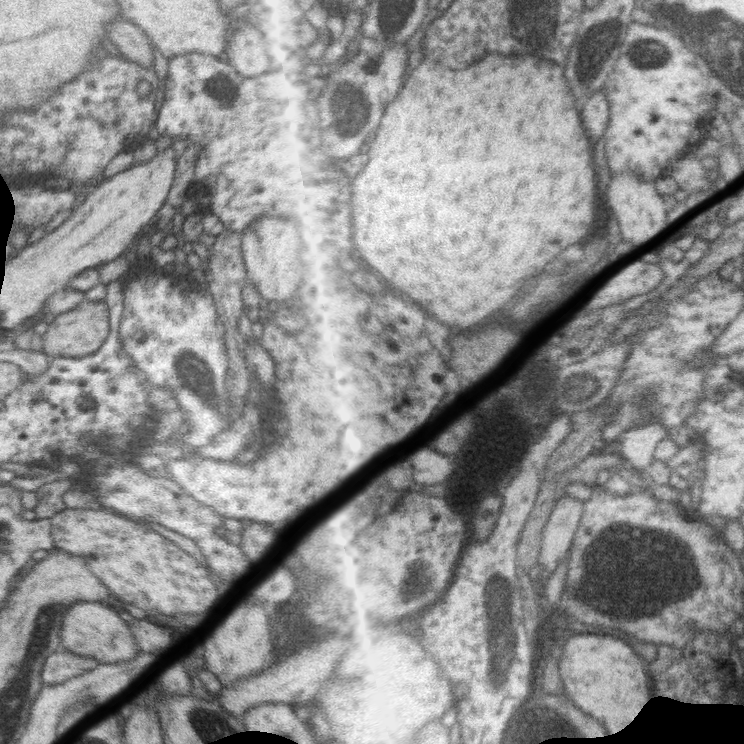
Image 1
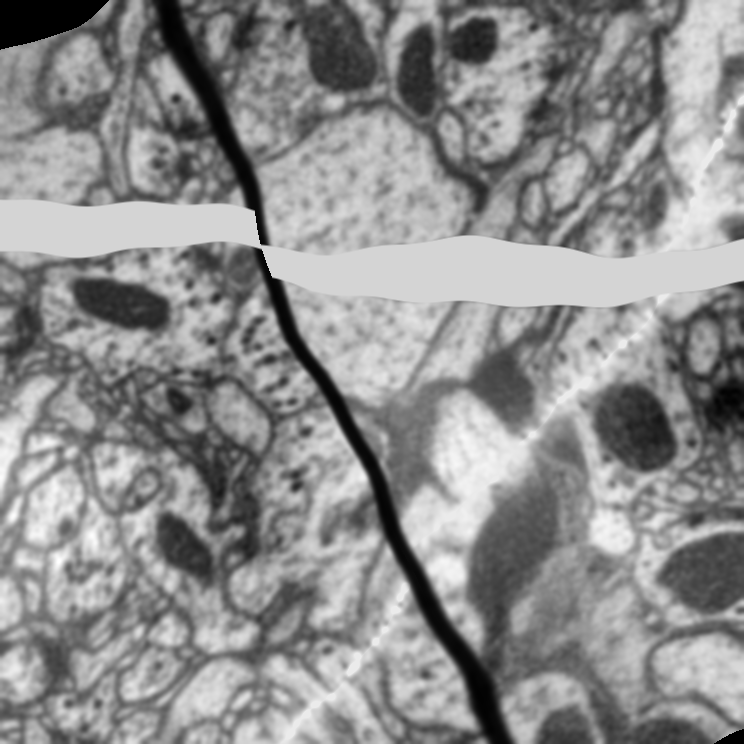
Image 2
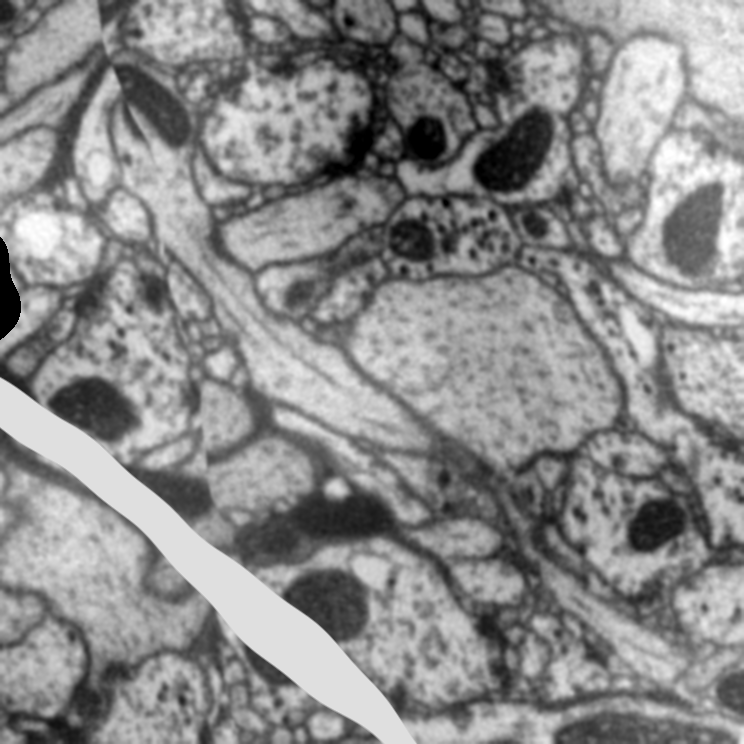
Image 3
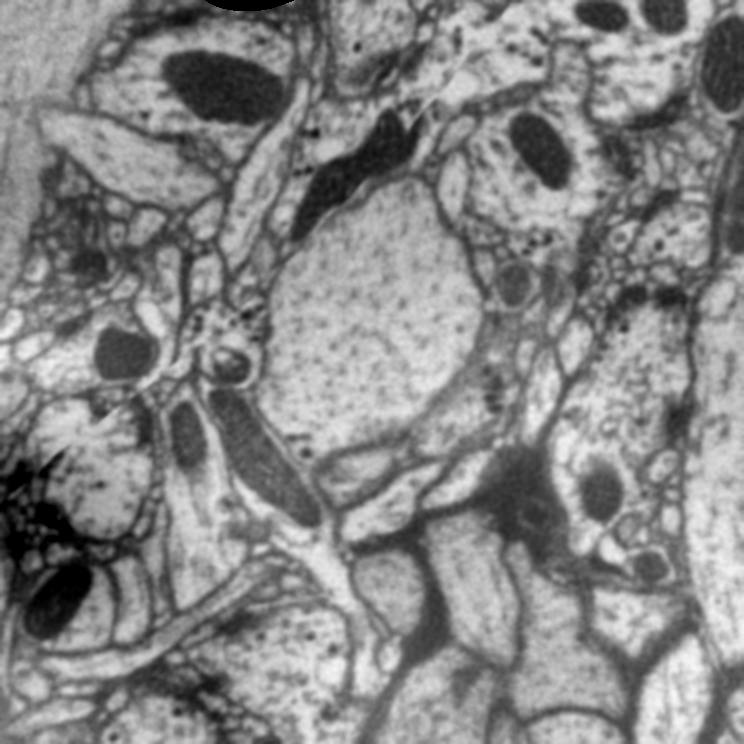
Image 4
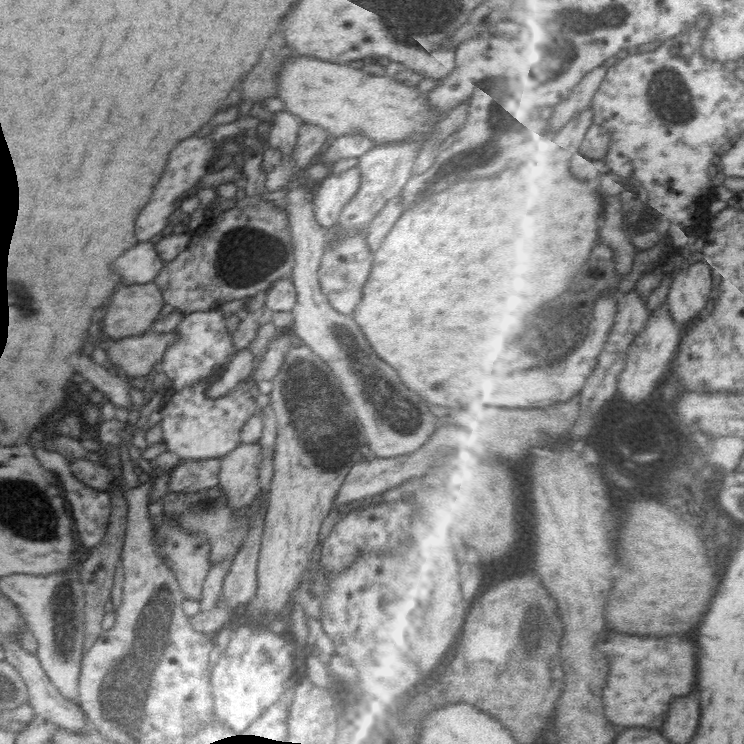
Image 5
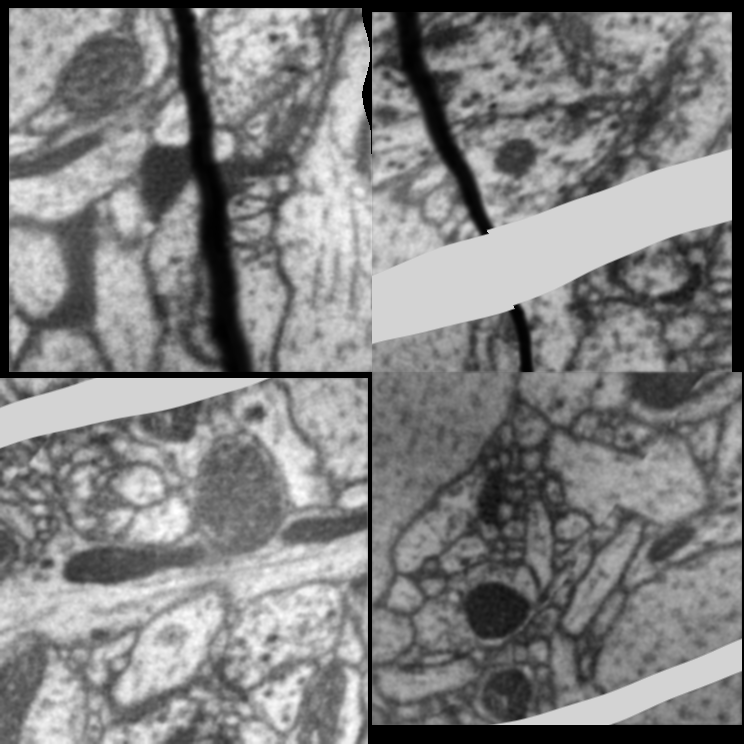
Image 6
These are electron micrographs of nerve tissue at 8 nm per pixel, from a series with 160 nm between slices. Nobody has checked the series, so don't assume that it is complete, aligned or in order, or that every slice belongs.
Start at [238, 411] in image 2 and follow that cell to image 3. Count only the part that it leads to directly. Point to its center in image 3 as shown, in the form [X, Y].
[314, 224]

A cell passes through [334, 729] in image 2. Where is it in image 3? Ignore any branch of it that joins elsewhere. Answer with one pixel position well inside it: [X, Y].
[27, 314]

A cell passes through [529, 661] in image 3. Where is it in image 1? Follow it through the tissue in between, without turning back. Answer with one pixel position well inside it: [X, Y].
[690, 175]

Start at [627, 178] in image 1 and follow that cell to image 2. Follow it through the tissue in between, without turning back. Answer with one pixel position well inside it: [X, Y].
[534, 209]

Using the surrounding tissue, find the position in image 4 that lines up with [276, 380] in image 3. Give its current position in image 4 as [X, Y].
[351, 502]

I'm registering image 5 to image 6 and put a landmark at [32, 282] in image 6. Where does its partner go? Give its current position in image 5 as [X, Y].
[479, 544]

